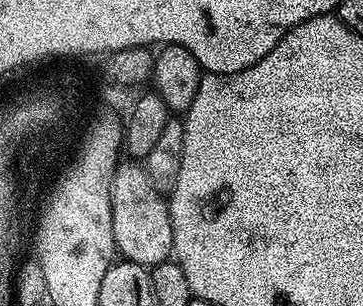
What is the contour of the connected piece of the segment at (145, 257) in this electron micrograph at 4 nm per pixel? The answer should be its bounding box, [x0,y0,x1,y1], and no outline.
[111,164,173,269]

